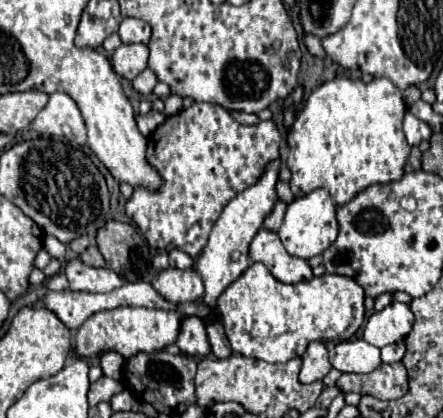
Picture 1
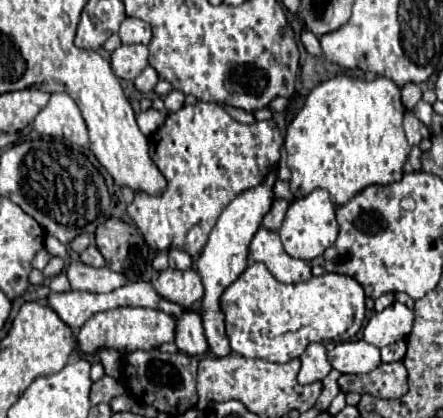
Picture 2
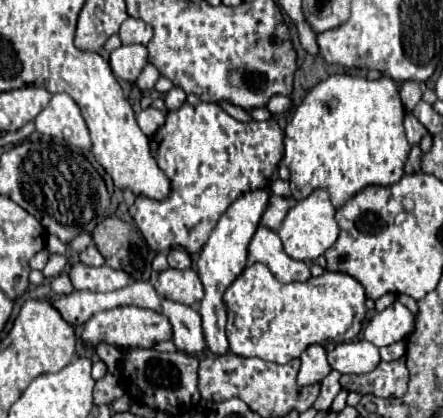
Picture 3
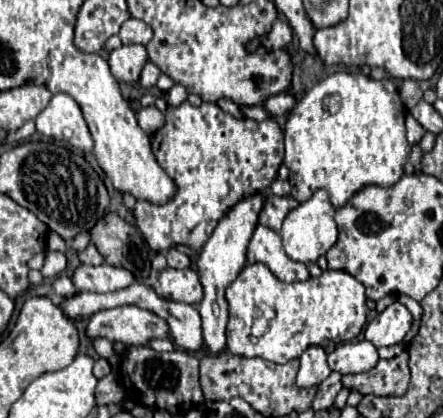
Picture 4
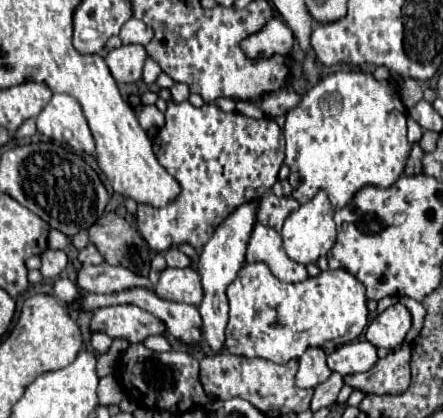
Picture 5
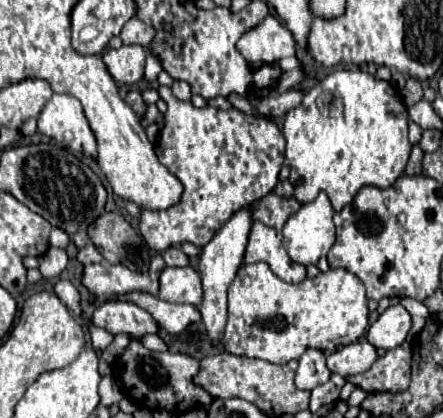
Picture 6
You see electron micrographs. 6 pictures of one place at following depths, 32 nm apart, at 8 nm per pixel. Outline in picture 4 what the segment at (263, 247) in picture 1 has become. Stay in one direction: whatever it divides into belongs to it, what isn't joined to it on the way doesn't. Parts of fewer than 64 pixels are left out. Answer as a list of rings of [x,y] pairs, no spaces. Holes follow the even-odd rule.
[[[256,226],[248,244],[248,262],[266,264],[282,282],[302,282],[310,278],[308,268],[302,262],[294,262],[286,256],[280,234],[268,226]]]

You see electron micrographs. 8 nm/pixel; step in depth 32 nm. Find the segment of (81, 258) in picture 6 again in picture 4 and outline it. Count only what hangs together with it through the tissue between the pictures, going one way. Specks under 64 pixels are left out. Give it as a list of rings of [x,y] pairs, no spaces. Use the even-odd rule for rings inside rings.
[[[88,244],[88,248],[80,252],[80,262],[82,262],[82,264],[98,266],[98,264],[102,264],[102,262],[104,262],[104,258],[100,256],[100,252],[96,250],[96,246],[94,246],[94,244]]]

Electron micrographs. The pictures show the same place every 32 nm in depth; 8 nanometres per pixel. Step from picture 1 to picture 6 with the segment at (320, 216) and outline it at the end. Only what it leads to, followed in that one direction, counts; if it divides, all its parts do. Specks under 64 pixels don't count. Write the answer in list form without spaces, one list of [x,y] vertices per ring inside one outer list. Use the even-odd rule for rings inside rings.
[[[324,192],[318,194],[318,198],[314,202],[308,202],[308,204],[302,204],[300,212],[292,214],[284,228],[282,228],[282,236],[286,240],[286,252],[288,256],[298,262],[298,264],[318,264],[318,260],[322,256],[328,254],[330,246],[334,244],[336,240],[336,234],[334,234],[334,222],[332,222],[332,216],[334,216],[334,208],[328,200],[328,196]]]

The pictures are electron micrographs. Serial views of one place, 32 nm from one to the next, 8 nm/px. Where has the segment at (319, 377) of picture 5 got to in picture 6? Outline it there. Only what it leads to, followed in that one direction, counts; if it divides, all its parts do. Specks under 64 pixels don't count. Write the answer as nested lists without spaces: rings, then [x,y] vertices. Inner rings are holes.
[[[306,350],[298,362],[300,362],[296,370],[298,390],[312,390],[330,380],[330,370],[326,368],[326,356],[320,350]]]

